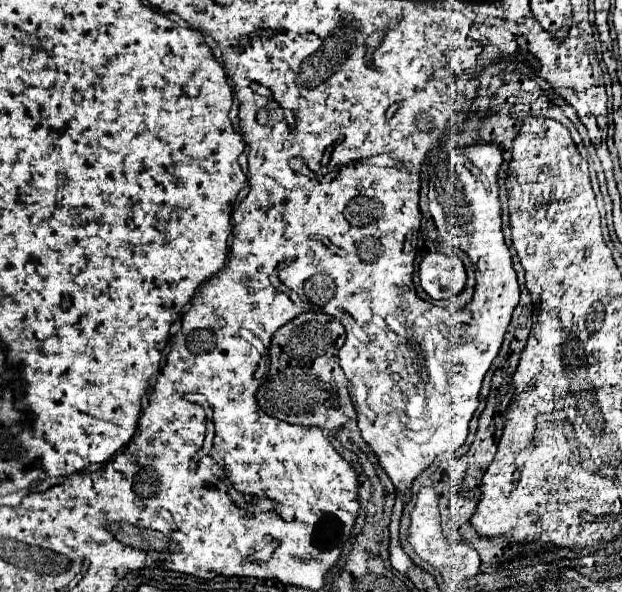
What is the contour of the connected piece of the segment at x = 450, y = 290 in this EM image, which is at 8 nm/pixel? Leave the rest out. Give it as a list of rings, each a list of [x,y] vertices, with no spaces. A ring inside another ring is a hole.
[[[432,252],[420,262],[420,286],[432,300],[452,298],[466,286],[466,270],[456,254]]]

